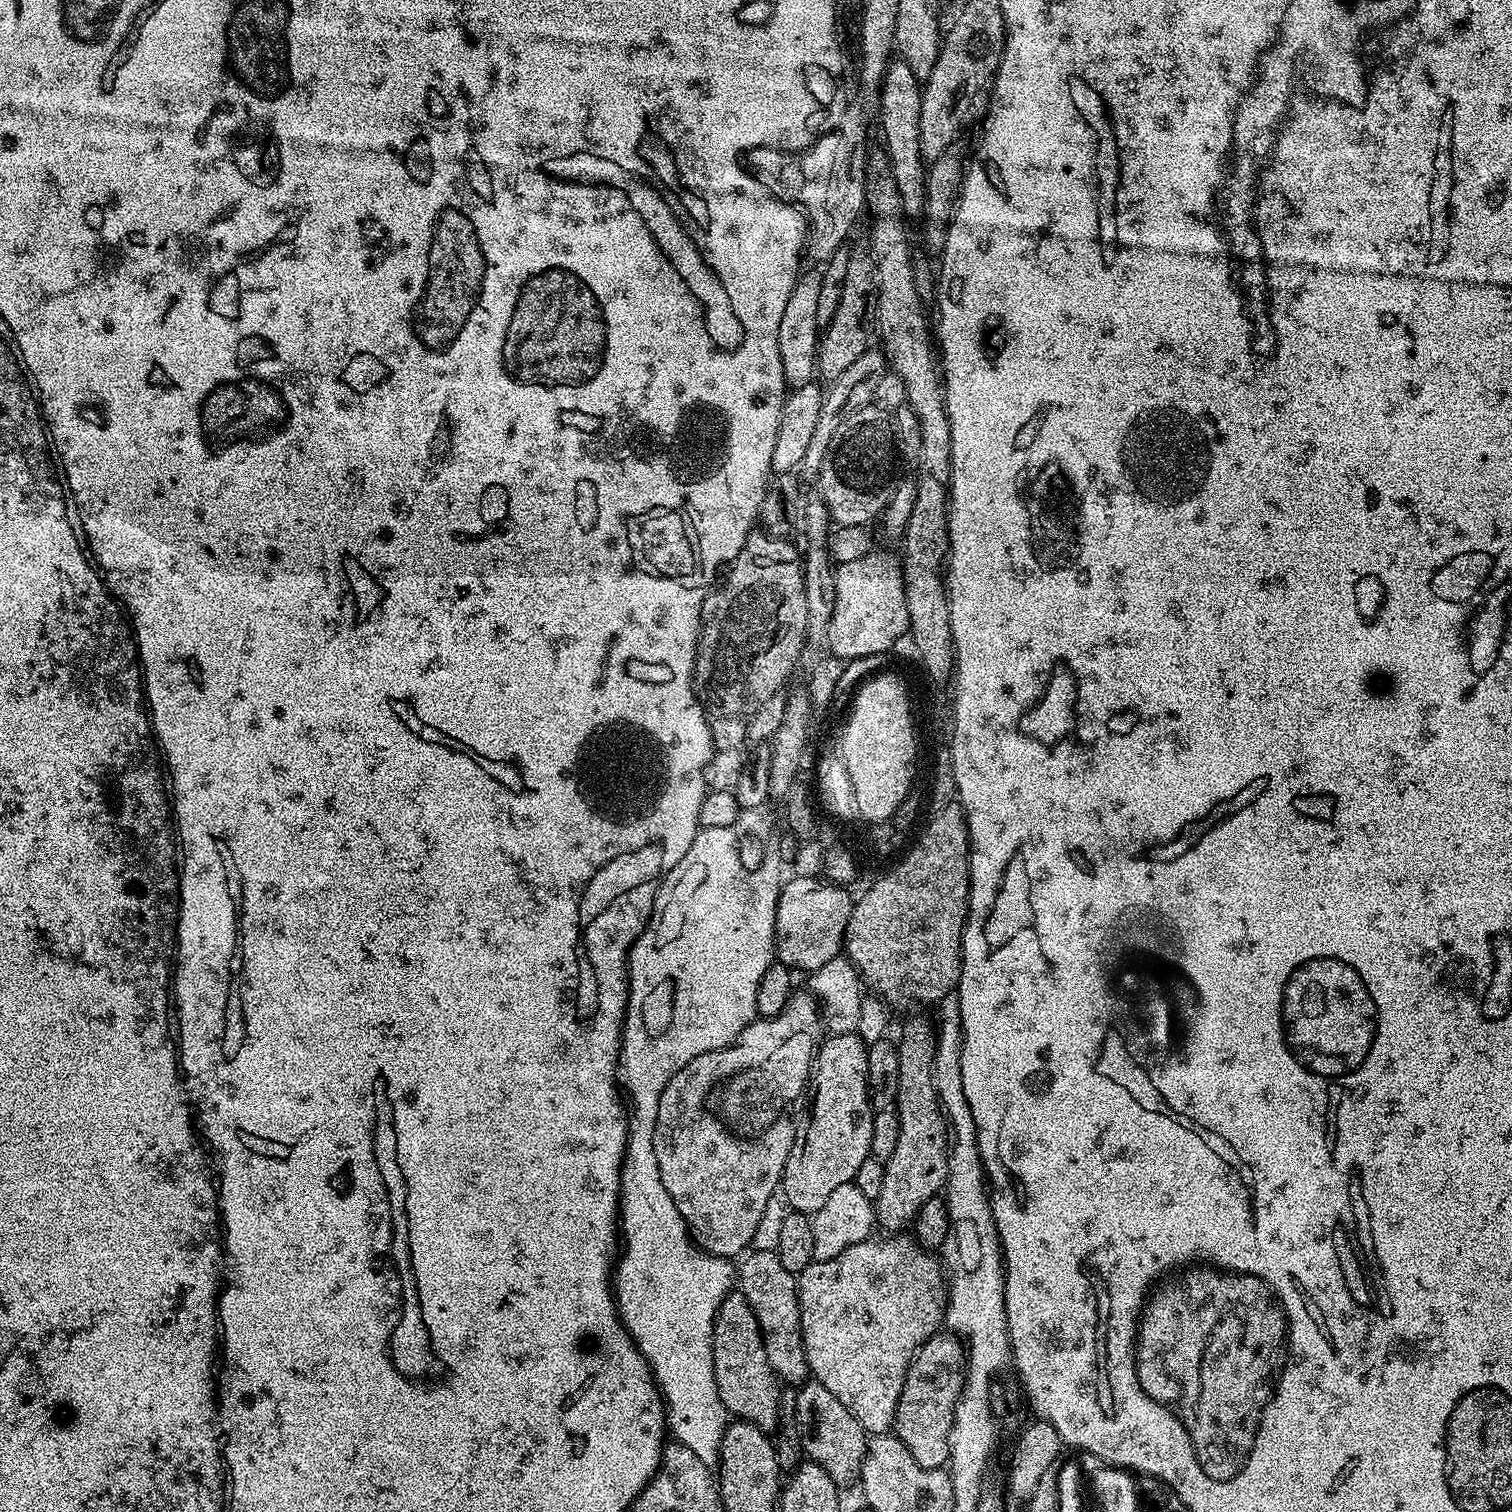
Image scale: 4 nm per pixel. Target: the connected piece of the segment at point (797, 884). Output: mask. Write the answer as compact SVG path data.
M792 876L783 881L776 907L775 959L788 968L810 974L841 955L844 931L852 913L854 896L847 887L830 884L823 878Z

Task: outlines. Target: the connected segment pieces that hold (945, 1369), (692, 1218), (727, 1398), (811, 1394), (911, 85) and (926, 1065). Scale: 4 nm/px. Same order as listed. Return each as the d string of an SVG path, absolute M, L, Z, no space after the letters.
M951 1334L931 1336L913 1356L902 1382L896 1407L894 1434L914 1454L914 1462L923 1468L944 1468L952 1447L948 1439L954 1422L954 1410L964 1395L966 1348Z
M807 990L793 991L792 996L786 1002L786 1006L777 1016L765 1016L753 1020L746 1026L746 1030L742 1030L739 1038L727 1048L698 1054L698 1058L694 1058L686 1066L682 1066L682 1070L678 1070L678 1074L674 1074L674 1078L670 1078L666 1090L660 1095L658 1122L654 1130L654 1158L658 1158L658 1174L662 1178L662 1186L666 1186L670 1198L674 1198L674 1206L678 1206L678 1214L682 1214L682 1218L691 1229L690 1235L696 1247L703 1248L711 1256L739 1257L749 1247L747 1244L755 1238L756 1231L759 1230L760 1223L764 1220L764 1211L767 1210L768 1203L772 1200L772 1195L775 1192L777 1195L778 1189L781 1187L786 1158L796 1141L798 1127L796 1099L802 1094L805 1095L808 1078L812 1071L812 1061L816 1059L816 1049L822 1043L820 1032L822 1033L822 1017L815 996Z
M739 1290L729 1292L722 1306L718 1306L712 1335L712 1353L714 1382L718 1382L718 1398L722 1398L729 1413L735 1419L758 1426L766 1434L771 1433L780 1424L782 1384L776 1371L770 1366L758 1318L754 1310L750 1310L750 1302L746 1302Z
M814 1378L799 1385L797 1392L800 1393L794 1396L796 1421L800 1427L805 1457L811 1463L822 1466L822 1470L826 1470L826 1474L830 1474L838 1486L855 1485L866 1458L868 1433L858 1418L854 1418L854 1414L850 1414L850 1410L846 1410L846 1406L842 1406L842 1402L838 1402L838 1398L834 1398L834 1394L830 1394L830 1390L826 1390L826 1386Z
M899 58L888 61L888 69L880 87L880 114L878 128L884 131L882 147L888 154L888 161L894 174L894 182L898 186L900 201L904 207L905 217L919 217L924 210L924 177L926 161L920 153L918 138L918 118L922 114L922 98L920 97L921 81L906 62Z
M920 1016L905 1022L898 1039L898 1094L894 1105L898 1114L898 1146L884 1165L882 1194L874 1201L876 1223L888 1234L903 1233L907 1229L904 1227L915 1221L918 1210L930 1198L941 1195L948 1182L950 1129L932 1077L937 1043L933 1021L931 1024Z

